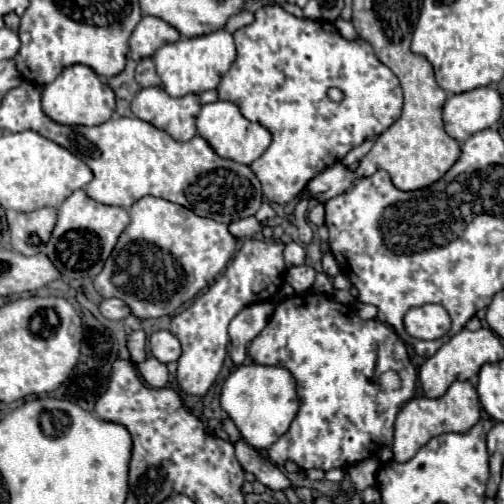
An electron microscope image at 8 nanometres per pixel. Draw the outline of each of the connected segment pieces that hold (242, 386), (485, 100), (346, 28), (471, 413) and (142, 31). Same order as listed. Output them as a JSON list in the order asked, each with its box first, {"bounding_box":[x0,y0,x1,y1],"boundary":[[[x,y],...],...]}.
[{"bounding_box":[221,364,299,450],"boundary":[[[249,364],[235,368],[221,386],[221,406],[235,422],[241,438],[257,450],[267,450],[289,430],[289,424],[297,416],[299,400],[295,392],[295,380],[285,368]]]},{"bounding_box":[443,86,503,142],"boundary":[[[493,86],[453,94],[443,106],[445,132],[457,142],[465,142],[479,130],[485,130],[501,118],[503,100]]]},{"bounding_box":[335,18,359,40],"boundary":[[[338,18],[335,21],[335,26],[345,38],[349,40],[357,40],[359,38],[351,21]]]},{"bounding_box":[391,382,481,462],"boundary":[[[453,382],[445,396],[441,398],[413,398],[409,400],[395,420],[395,438],[391,444],[395,462],[409,462],[421,446],[425,446],[433,436],[445,432],[467,432],[473,424],[479,422],[481,402],[477,390],[471,382]]]},{"bounding_box":[129,16,181,58],"boundary":[[[143,16],[143,20],[135,28],[135,34],[131,34],[129,48],[131,54],[135,54],[137,58],[147,58],[153,56],[163,44],[177,42],[179,38],[181,34],[161,18]]]}]

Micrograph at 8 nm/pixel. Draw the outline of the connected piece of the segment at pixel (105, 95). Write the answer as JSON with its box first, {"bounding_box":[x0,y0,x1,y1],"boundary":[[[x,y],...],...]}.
{"bounding_box":[43,64,115,126],"boundary":[[[73,64],[57,76],[51,84],[43,86],[43,110],[45,114],[59,124],[81,124],[81,126],[97,126],[107,122],[115,112],[115,92],[111,86],[101,80],[89,66]]]}

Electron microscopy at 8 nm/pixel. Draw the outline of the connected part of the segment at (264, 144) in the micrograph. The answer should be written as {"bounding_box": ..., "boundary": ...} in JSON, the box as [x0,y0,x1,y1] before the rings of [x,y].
{"bounding_box":[197,100,271,166],"boundary":[[[217,100],[201,106],[201,112],[197,116],[197,132],[209,142],[209,146],[217,152],[217,156],[229,158],[247,166],[253,160],[257,160],[271,144],[271,134],[267,128],[263,128],[261,124],[249,122],[235,104],[225,100]]]}

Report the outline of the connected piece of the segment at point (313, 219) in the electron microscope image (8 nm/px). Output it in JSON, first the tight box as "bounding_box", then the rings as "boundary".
{"bounding_box":[309,202,325,226],"boundary":[[[313,202],[311,212],[309,212],[309,222],[311,222],[311,224],[315,224],[315,226],[321,226],[321,224],[323,224],[323,220],[325,220],[325,208],[323,208],[323,204]]]}

